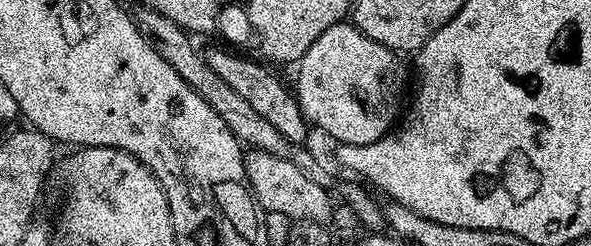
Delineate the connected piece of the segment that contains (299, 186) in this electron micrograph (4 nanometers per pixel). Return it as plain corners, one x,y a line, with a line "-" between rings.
252,149
244,156
244,168
252,198
256,200
256,206
261,212
282,213
287,219
297,223
331,224
334,199
328,196
329,188
318,185
318,181
310,181
310,177
306,177
306,173
298,169
298,165
265,151

